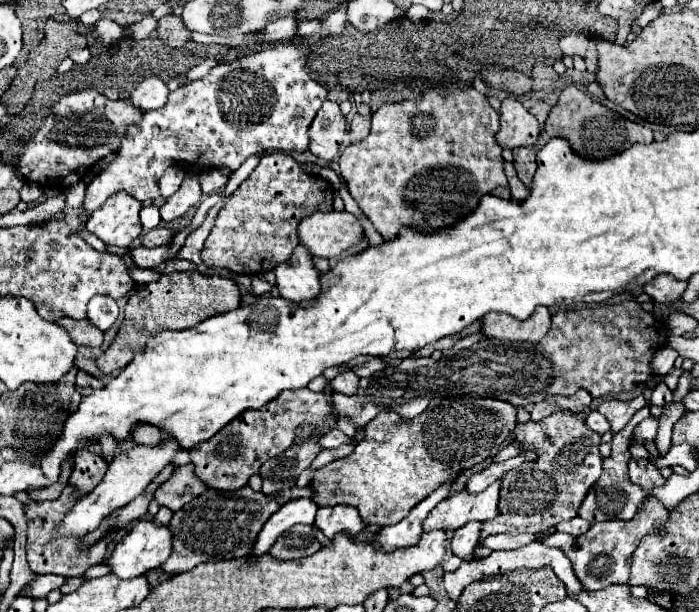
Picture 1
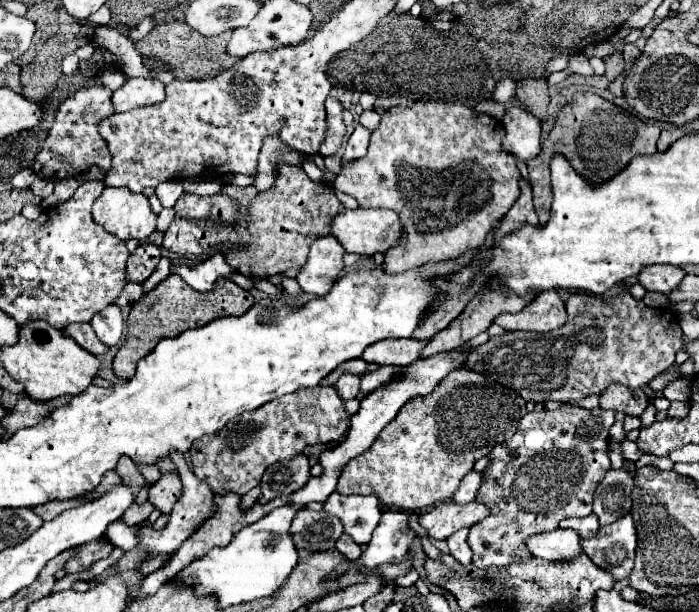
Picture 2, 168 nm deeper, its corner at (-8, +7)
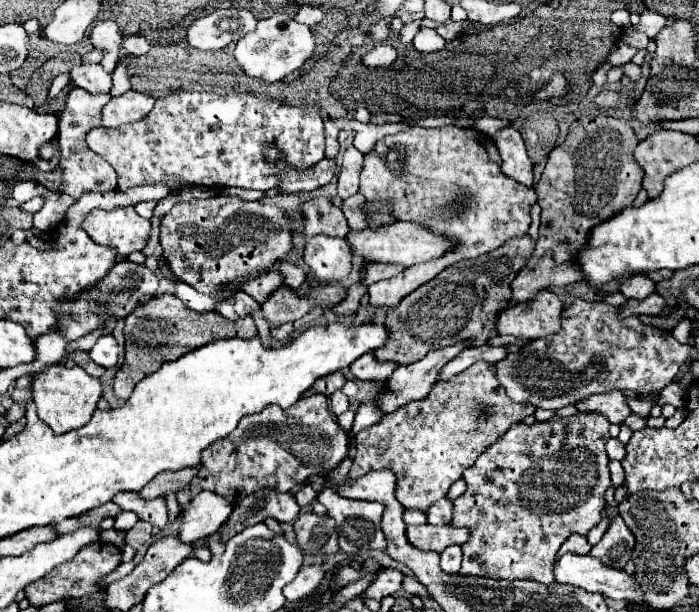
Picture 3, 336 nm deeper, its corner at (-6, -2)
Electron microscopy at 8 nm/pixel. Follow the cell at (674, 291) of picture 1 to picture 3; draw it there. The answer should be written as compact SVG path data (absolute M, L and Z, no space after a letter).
M632 275L624 279L624 283L620 285L620 293L626 299L646 299L654 293L654 281L650 281L646 275Z

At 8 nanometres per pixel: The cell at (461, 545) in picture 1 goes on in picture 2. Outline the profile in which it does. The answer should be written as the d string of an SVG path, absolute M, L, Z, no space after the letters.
M462 528L458 532L454 532L450 538L448 538L448 548L450 548L450 554L464 566L468 566L472 562L472 550L468 546L468 528Z

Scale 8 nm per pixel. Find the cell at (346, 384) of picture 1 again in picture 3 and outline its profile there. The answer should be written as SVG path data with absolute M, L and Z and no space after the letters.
M336 391L334 395L330 395L330 411L334 415L340 415L340 413L348 411L348 397L342 391Z

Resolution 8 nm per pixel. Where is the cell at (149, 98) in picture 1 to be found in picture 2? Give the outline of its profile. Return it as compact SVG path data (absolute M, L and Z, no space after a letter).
M128 78L120 90L114 92L112 102L116 112L126 112L138 106L158 104L166 98L166 86L154 78Z

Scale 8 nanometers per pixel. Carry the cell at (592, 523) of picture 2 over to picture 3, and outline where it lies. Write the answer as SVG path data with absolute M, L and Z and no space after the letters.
M574 533L574 535L570 535L566 541L564 541L564 545L560 547L560 551L556 553L556 557L562 557L564 553L574 553L574 555L588 555L590 553L590 545L588 545L588 541L586 541L586 537L582 537L582 535L578 535L578 533Z

